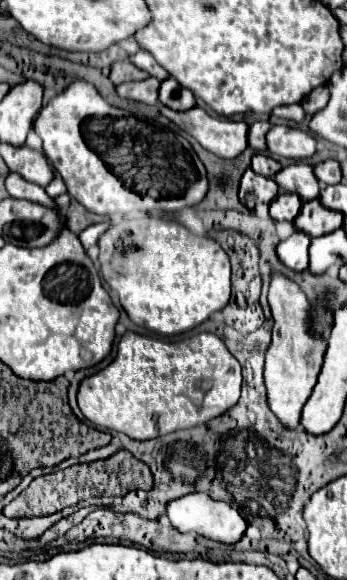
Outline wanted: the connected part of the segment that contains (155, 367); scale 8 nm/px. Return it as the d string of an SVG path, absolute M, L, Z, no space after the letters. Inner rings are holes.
M125 332L119 340L117 358L101 372L81 380L77 402L83 416L99 428L117 430L133 440L151 440L169 432L205 424L229 410L241 392L241 366L215 334L197 334L193 338L165 342L158 336Z

